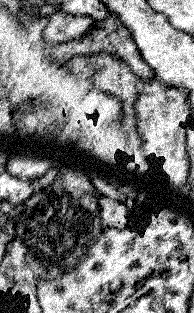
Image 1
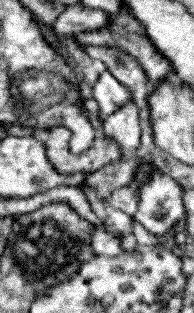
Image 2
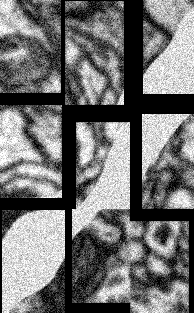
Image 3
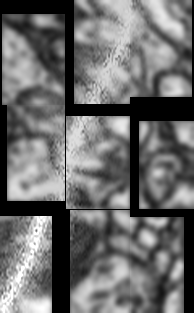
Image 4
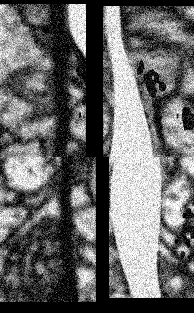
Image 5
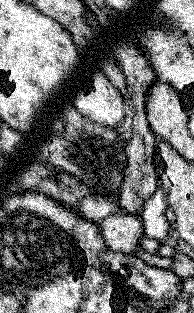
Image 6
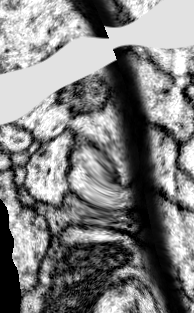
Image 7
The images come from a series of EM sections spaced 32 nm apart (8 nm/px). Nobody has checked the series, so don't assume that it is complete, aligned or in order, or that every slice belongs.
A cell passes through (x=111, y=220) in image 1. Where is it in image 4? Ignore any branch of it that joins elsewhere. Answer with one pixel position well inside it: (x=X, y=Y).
(x=117, y=240)

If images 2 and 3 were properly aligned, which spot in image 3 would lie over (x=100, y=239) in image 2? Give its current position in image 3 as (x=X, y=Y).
(x=123, y=243)

